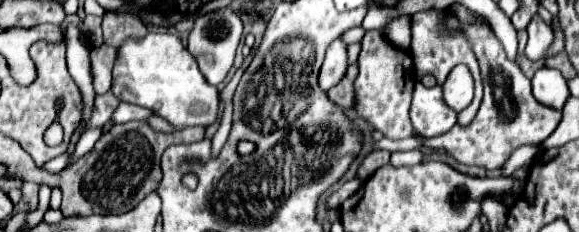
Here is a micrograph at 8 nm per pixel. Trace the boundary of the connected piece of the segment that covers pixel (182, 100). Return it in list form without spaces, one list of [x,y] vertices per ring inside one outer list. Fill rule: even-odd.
[[[148,32],[140,40],[124,40],[112,70],[112,92],[122,102],[154,110],[178,130],[186,126],[210,126],[218,116],[220,92],[206,84],[196,60],[174,34]]]

